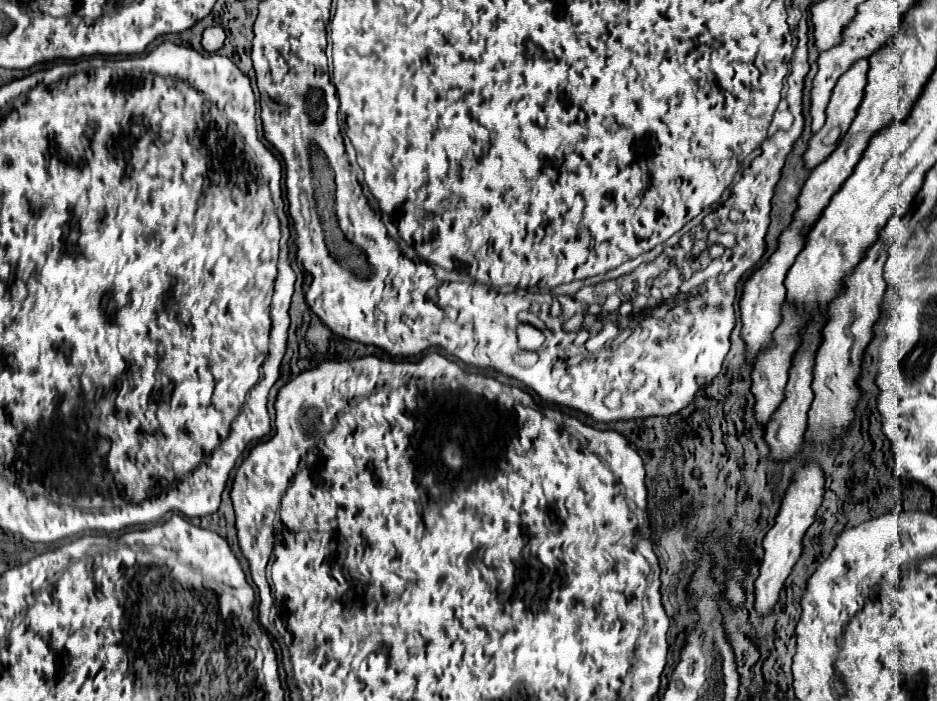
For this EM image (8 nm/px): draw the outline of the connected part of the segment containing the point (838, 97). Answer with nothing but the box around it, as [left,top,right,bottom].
[804,60,868,170]

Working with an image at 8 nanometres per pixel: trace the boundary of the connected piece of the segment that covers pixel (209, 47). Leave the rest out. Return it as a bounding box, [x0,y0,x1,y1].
[202,26,224,52]

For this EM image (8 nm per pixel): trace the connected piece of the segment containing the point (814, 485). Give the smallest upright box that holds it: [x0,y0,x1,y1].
[754,464,824,616]

